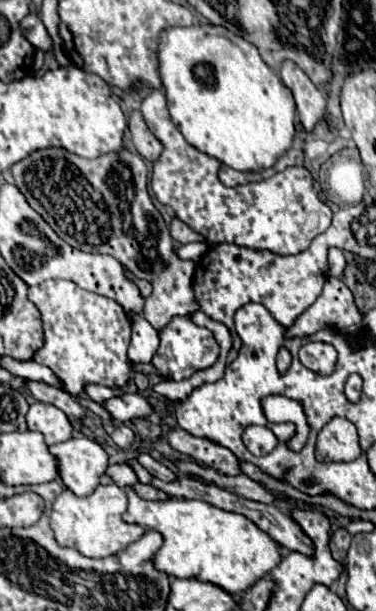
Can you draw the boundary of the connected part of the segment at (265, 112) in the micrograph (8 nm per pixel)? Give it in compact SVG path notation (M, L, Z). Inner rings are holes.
M217 25L171 27L161 33L159 73L167 91L167 105L173 123L185 141L237 171L269 169L279 161L295 139L295 99L281 77L265 65L257 47Z

